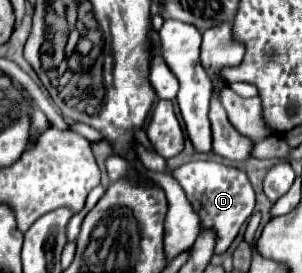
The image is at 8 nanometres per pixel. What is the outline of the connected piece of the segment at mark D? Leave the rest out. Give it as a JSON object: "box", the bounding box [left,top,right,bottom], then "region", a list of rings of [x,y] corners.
{"box":[172,162,254,252],"region":[[[188,162],[176,170],[172,170],[172,176],[182,184],[190,204],[194,206],[196,214],[200,216],[202,220],[202,228],[214,228],[218,238],[216,238],[216,250],[214,252],[224,252],[232,240],[236,238],[240,226],[250,218],[252,210],[254,210],[254,190],[246,178],[246,174],[242,170],[236,170],[236,168],[230,168],[230,166],[224,166],[224,164],[218,164],[218,162]]]}

